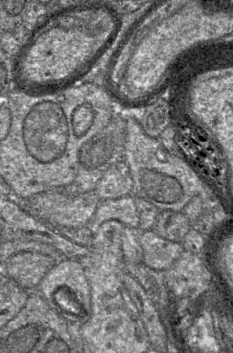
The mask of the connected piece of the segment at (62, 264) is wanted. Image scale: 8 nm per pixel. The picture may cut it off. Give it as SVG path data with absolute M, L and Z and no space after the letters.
M59 258L35 290L57 314L65 319L70 318L70 314L54 302L54 292L59 288L68 288L74 293L75 299L80 304L80 311L83 308L89 319L91 316L91 290L84 267L80 262L69 258Z

